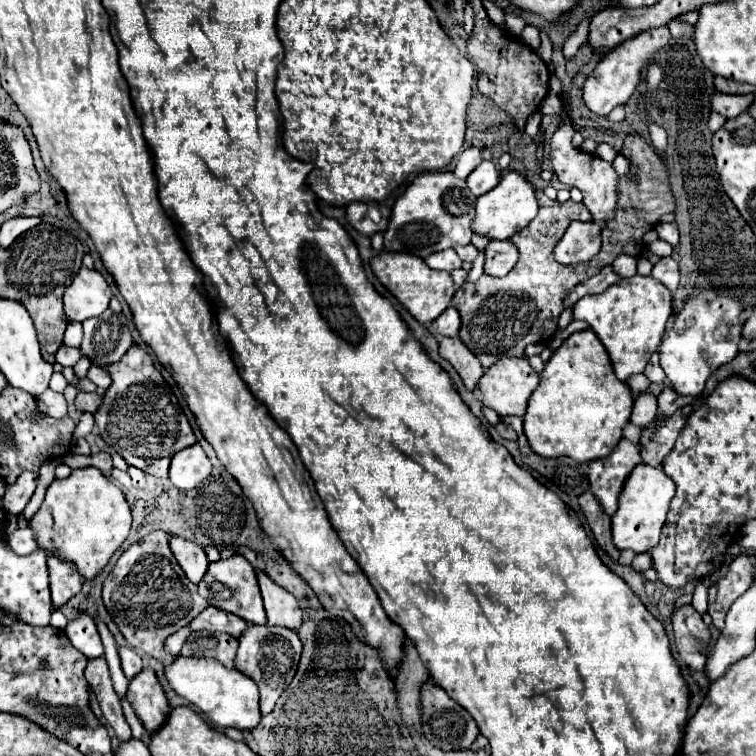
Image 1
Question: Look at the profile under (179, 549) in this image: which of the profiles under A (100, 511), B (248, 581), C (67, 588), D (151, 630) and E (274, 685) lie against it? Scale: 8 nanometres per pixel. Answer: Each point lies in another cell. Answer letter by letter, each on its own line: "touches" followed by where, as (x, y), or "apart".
A: apart
B: touches (205, 573)
C: apart
D: touches (179, 564)
E: apart

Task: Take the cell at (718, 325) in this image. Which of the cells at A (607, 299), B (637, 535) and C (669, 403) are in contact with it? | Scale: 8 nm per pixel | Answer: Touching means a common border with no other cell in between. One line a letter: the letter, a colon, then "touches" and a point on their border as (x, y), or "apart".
A: touches (660, 342)
B: apart
C: touches (682, 394)

